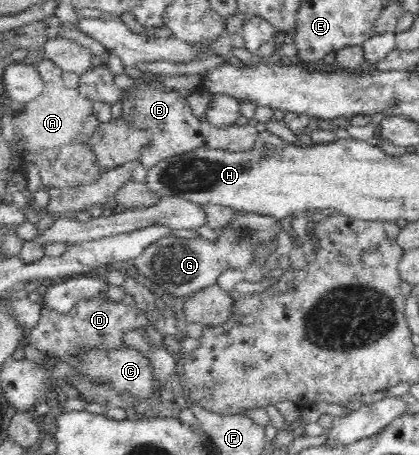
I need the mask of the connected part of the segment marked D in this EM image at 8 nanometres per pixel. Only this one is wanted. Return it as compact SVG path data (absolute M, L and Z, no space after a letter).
M81 299L71 311L66 314L59 313L49 307L41 311L41 319L37 328L26 337L26 345L34 347L47 356L66 356L79 350L88 350L91 346L103 348L118 348L124 346L123 335L127 331L139 329L148 323L147 316L135 305L113 302L113 299Z

